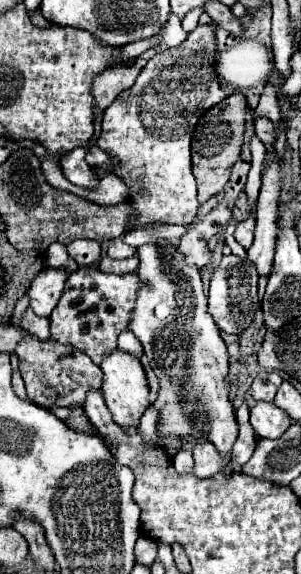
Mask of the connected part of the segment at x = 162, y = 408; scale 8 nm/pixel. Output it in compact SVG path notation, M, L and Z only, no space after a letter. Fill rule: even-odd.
M167 240L151 242L141 248L137 248L139 254L139 276L143 280L137 308L133 312L133 324L129 324L129 330L139 338L139 342L145 348L145 356L151 362L151 368L155 376L159 378L159 396L151 404L157 408L159 424L157 424L157 436L191 436L195 430L209 430L207 440L215 444L215 448L223 456L231 456L231 448L237 440L237 420L235 410L229 400L231 380L229 380L229 354L227 346L221 340L219 328L215 326L213 318L207 314L207 294L203 292L199 272L185 264L185 258L177 252L175 246L171 246Z

